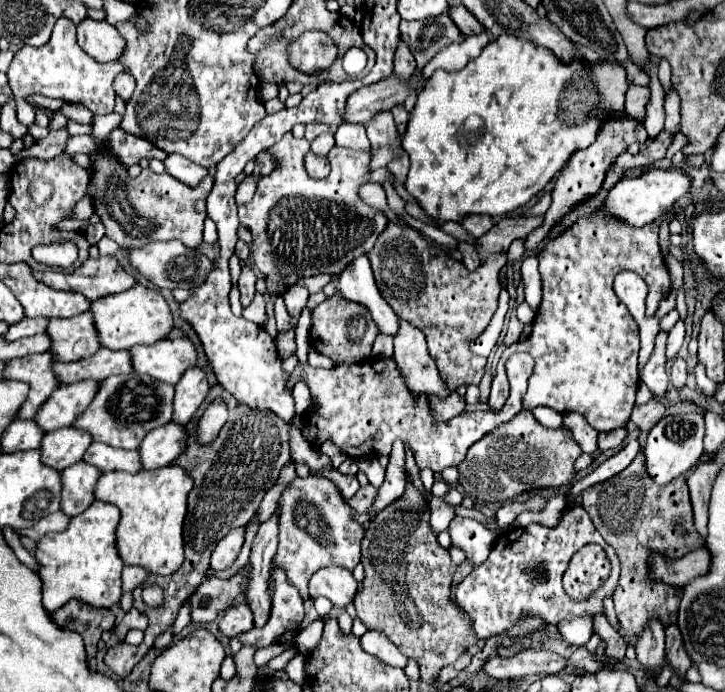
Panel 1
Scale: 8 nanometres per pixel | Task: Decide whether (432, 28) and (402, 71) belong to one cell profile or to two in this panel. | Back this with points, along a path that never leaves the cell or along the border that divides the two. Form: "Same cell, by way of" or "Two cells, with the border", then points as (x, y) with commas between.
Two cells, with the border (400, 38), (403, 38), (406, 41), (406, 44), (412, 51), (413, 57), (415, 58), (417, 64), (417, 68)

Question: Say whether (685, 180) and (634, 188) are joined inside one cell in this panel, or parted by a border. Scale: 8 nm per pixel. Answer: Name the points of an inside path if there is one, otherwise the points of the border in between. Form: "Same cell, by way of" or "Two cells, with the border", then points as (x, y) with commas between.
Same cell, by way of (640, 190)

